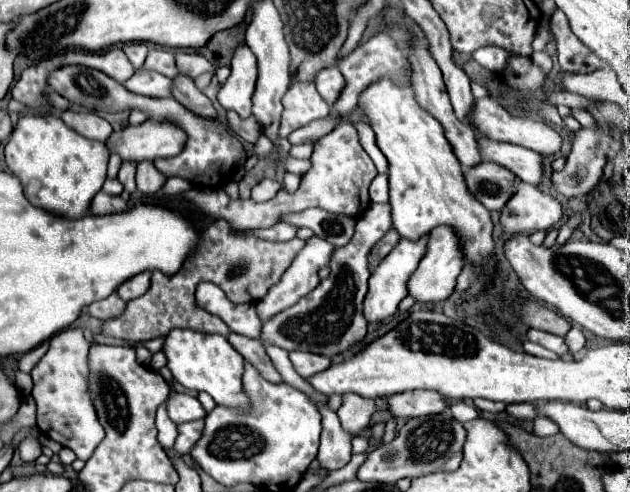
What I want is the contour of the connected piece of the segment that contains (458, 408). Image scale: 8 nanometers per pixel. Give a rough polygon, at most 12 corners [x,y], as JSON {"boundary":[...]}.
{"boundary":[[464,401],[450,405],[454,419],[460,423],[478,417],[472,405]]}

